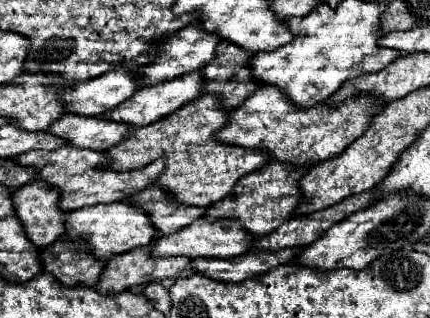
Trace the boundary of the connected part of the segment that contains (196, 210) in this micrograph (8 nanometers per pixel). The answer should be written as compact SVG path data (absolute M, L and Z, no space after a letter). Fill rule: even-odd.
M147 187L145 191L139 191L137 195L131 195L131 199L123 199L137 203L137 207L145 207L149 211L149 219L153 219L153 225L161 235L171 235L179 231L181 227L189 225L191 221L203 217L203 207L185 207L167 197L165 191L159 187Z

